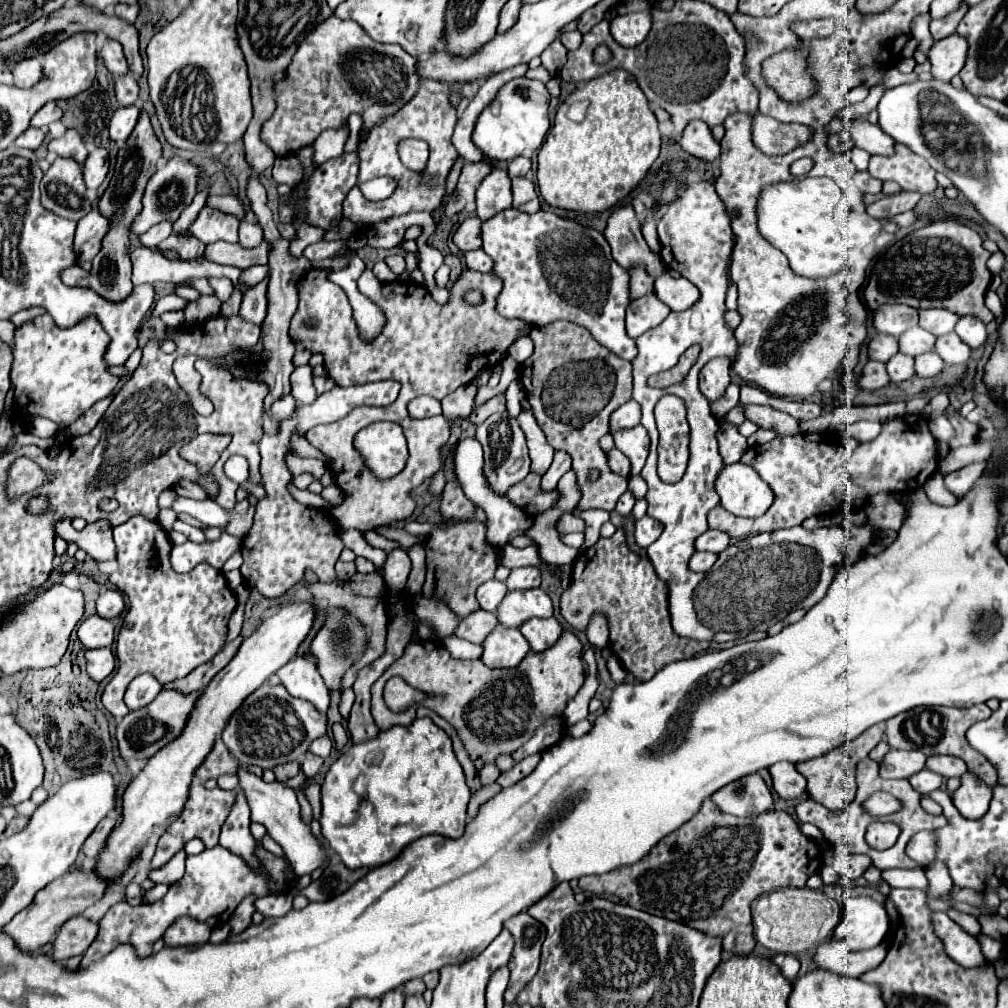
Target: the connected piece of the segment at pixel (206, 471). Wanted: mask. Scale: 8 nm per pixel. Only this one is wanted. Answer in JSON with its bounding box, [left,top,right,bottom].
[180,433,230,499]

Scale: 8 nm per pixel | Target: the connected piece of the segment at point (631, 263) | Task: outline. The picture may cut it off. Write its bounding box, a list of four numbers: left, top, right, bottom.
[604,205,666,279]

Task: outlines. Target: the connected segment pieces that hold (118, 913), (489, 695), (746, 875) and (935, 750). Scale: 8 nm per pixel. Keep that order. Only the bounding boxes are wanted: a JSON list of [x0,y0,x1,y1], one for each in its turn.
[[78,845,290,971],[372,631,586,771],[578,799,820,955],[884,703,998,787]]

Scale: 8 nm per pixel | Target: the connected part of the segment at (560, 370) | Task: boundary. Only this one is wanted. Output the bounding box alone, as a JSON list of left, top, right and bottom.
[520,321,632,513]

